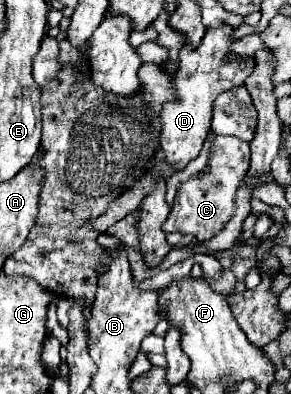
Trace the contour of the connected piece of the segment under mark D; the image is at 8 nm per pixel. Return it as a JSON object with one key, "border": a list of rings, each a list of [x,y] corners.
{"border":[[[231,26],[209,28],[203,36],[201,44],[193,50],[191,46],[183,46],[179,52],[179,68],[171,78],[173,90],[177,98],[173,102],[163,104],[161,108],[161,148],[165,152],[167,162],[175,170],[183,170],[193,158],[199,156],[209,132],[213,118],[213,102],[215,98],[231,90],[231,86],[243,86],[247,76],[251,76],[255,68],[255,60],[227,60],[227,50],[231,46]]]}

